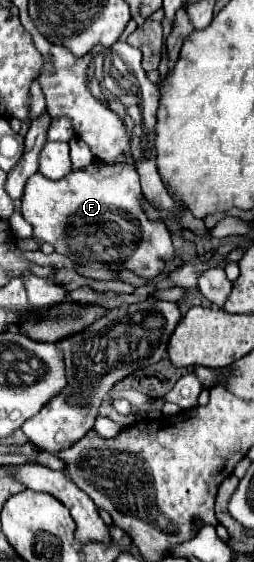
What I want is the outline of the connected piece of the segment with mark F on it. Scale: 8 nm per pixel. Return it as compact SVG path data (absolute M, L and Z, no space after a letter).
M97 164L73 170L61 180L49 180L41 172L29 178L23 198L21 214L33 226L33 238L49 242L57 254L67 256L77 266L89 268L129 268L141 278L155 278L169 264L173 264L171 234L165 224L147 220L141 210L141 186L137 172L129 164Z

